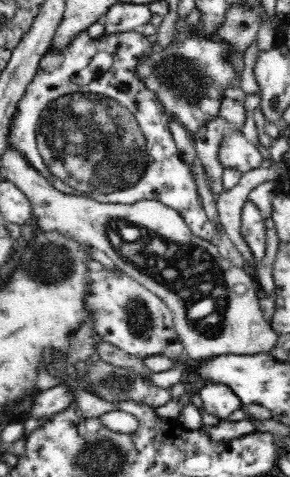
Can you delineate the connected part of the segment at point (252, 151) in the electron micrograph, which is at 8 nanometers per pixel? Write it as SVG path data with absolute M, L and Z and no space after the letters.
M241 129L224 138L219 155L224 169L232 167L241 173L260 168L264 161L256 145L244 137Z

